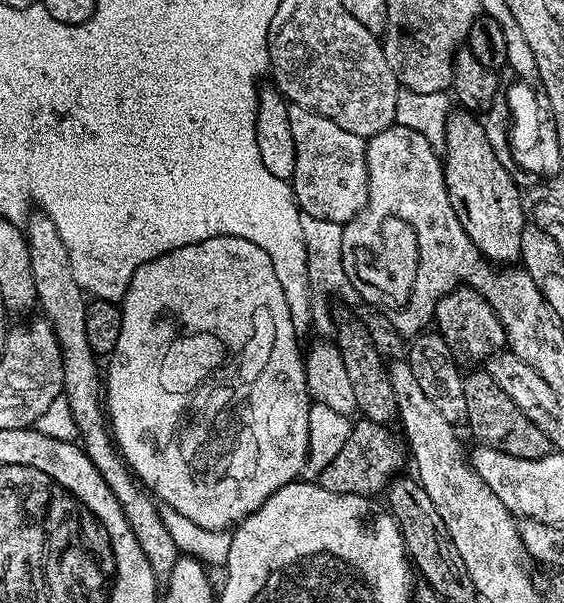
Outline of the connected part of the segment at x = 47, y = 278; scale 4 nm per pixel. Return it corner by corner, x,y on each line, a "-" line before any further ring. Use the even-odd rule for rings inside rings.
32,215
26,221
25,235
29,246
29,262
33,262
33,282
37,286
37,304
40,309
43,307
42,315
51,324
55,337
59,339
59,349
63,359
63,396
65,401
67,400
67,408
71,411
71,420
75,423
76,430
83,435
83,440
81,439
82,450
89,458
89,462
93,462
93,466
97,466
101,478
105,478
105,486
109,486
109,490
113,490
125,518
131,523
131,529
137,542
141,542
141,550
145,550
145,558
149,558
155,573
170,574
181,553
179,547
173,542
173,538
169,538
169,530
165,530
160,505
144,491
138,479
129,471
117,447
112,429
109,427
109,418
105,413
105,396
101,391
101,368
100,365
99,368
95,365
97,357
93,350
89,350
89,338
85,338
85,314
89,300
83,288
77,286
77,278
73,278
69,250
61,238
61,234
57,234
57,226
53,226
53,222
48,216

